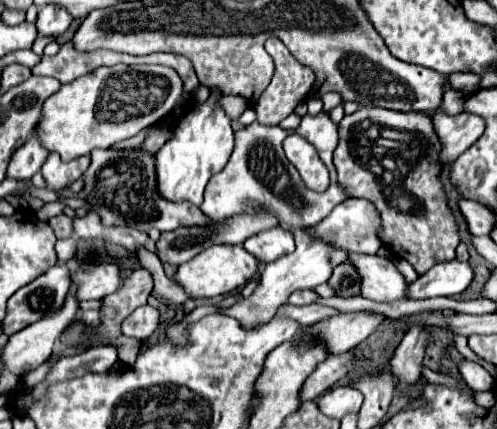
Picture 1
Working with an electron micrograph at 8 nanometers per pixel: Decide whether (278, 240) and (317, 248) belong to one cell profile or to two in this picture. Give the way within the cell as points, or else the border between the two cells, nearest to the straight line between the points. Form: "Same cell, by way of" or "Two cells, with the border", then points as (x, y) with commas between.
Two cells, with the border (262, 265), (275, 261), (278, 257), (282, 257), (282, 255), (293, 253), (295, 241), (291, 230)

